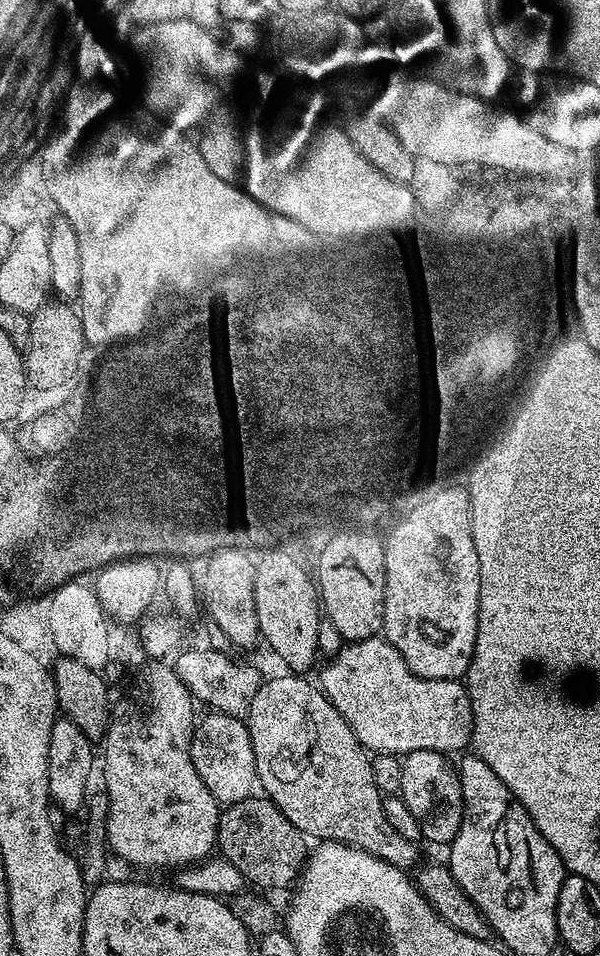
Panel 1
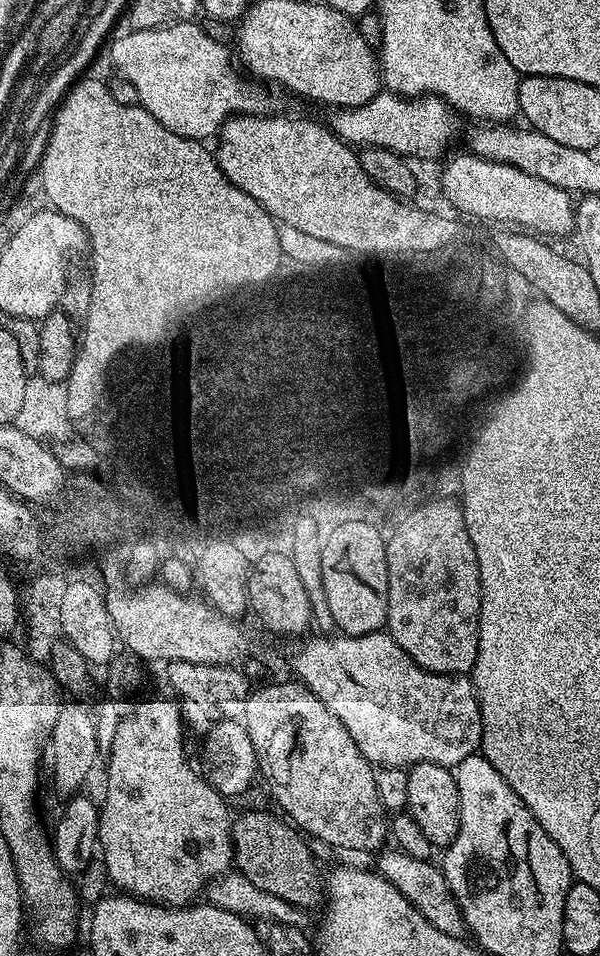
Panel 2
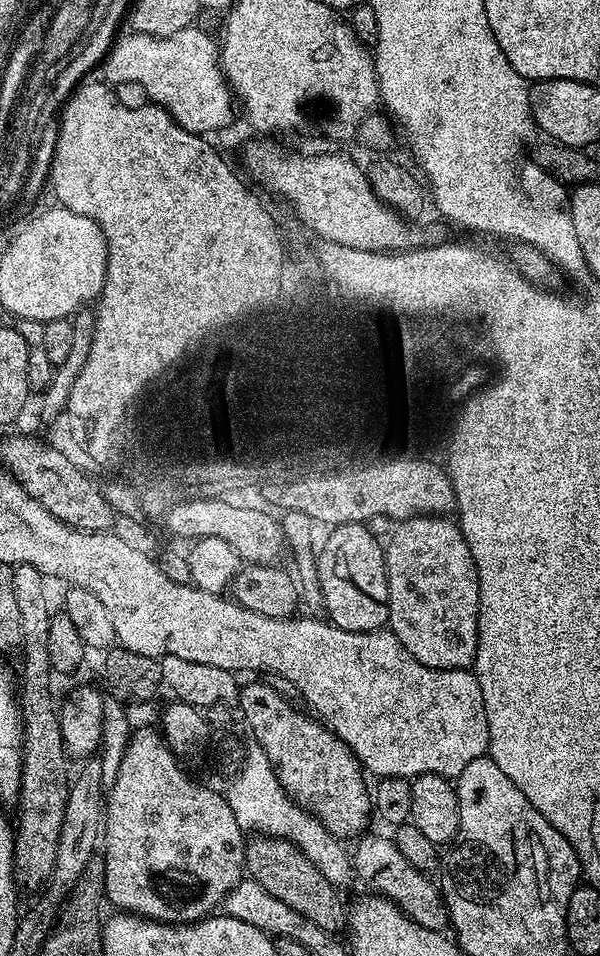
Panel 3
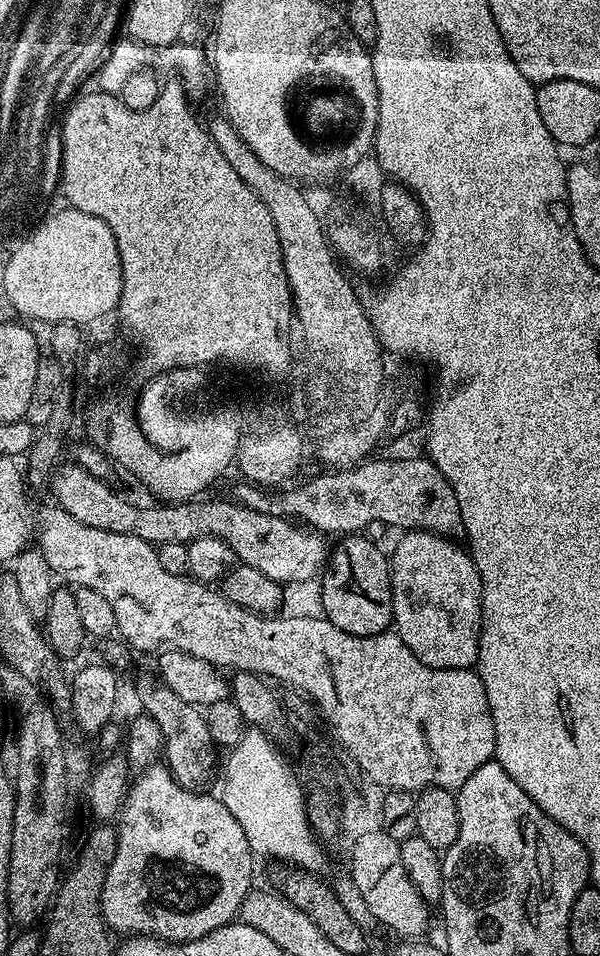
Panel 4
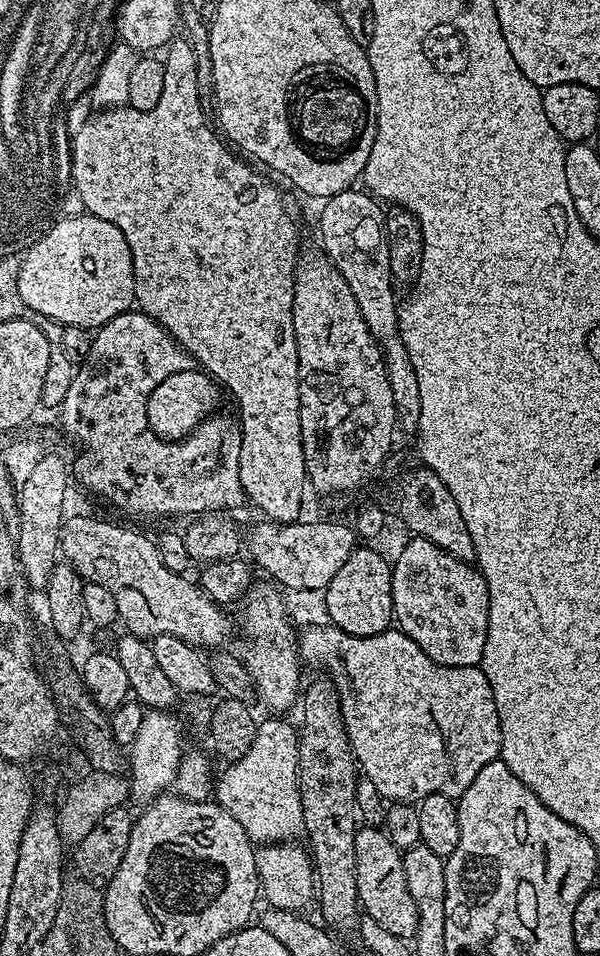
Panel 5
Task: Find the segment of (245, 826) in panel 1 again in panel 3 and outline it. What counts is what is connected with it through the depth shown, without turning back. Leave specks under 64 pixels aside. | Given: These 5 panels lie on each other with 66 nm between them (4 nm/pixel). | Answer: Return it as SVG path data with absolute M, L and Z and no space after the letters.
M256 834L247 841L244 849L244 866L247 875L258 882L258 886L266 886L278 902L286 902L302 918L310 918L314 926L329 934L340 934L346 928L346 904L340 901L341 894L322 876L317 866L310 862L302 850L290 841L278 837Z

